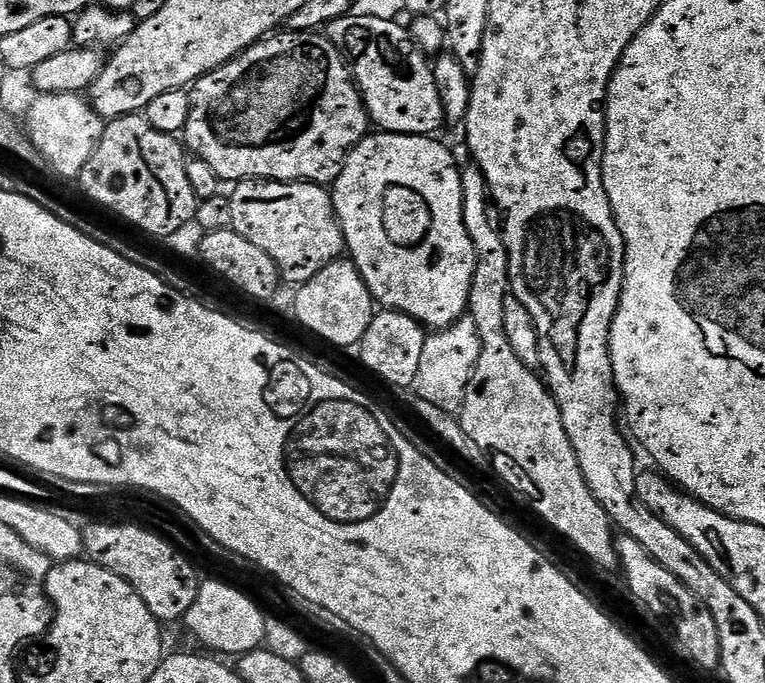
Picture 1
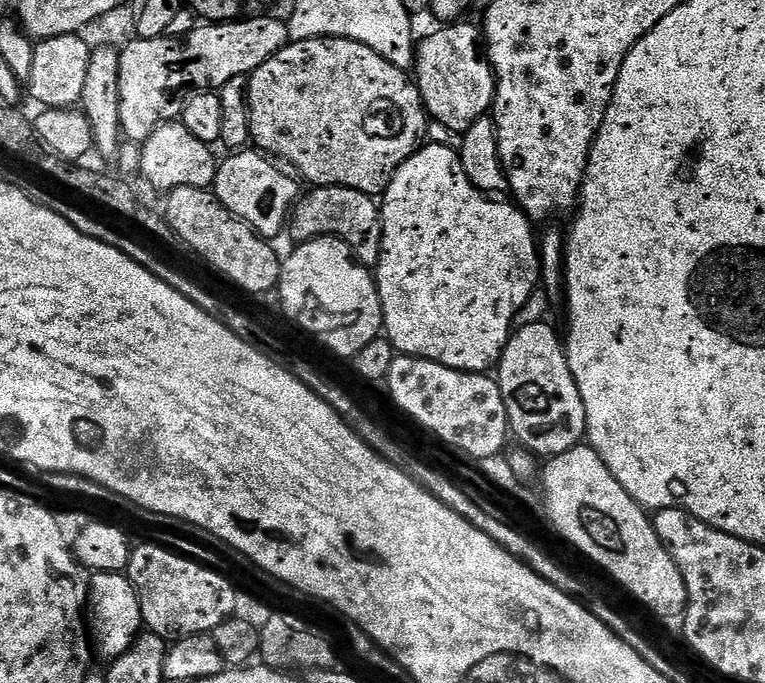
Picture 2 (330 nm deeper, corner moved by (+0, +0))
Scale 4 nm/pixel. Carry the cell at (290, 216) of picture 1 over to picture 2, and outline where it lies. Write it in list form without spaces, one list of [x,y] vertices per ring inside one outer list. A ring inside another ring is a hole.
[[[349,188],[311,189],[312,193],[301,195],[295,208],[290,213],[290,232],[293,241],[303,242],[317,240],[319,236],[336,236],[346,246],[350,246],[352,255],[365,268],[375,269],[380,261],[380,243],[382,242],[382,226],[380,225],[380,204],[375,199],[358,190]]]

